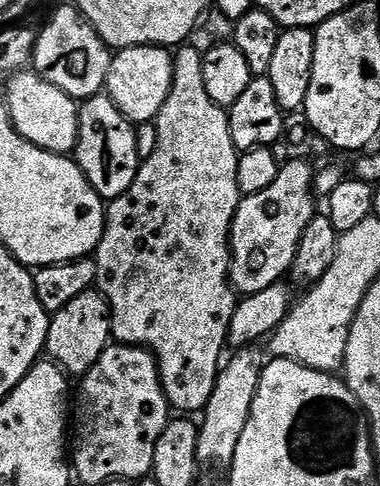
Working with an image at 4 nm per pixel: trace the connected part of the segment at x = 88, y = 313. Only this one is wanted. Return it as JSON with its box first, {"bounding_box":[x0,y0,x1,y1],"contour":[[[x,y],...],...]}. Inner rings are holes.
{"bounding_box":[45,290,112,378],"contour":[[[92,290],[73,298],[69,306],[61,306],[61,310],[51,316],[45,356],[52,364],[59,365],[68,377],[81,378],[97,358],[101,358],[112,340],[111,307],[99,291]]]}

